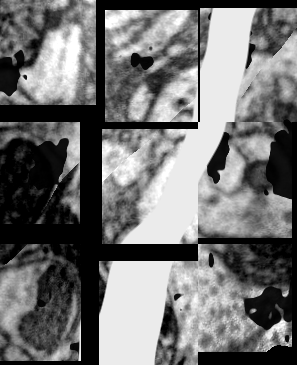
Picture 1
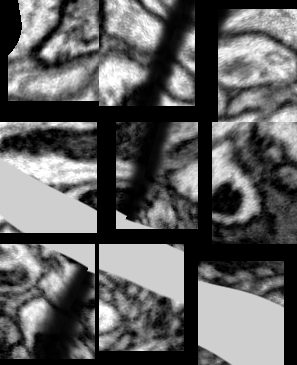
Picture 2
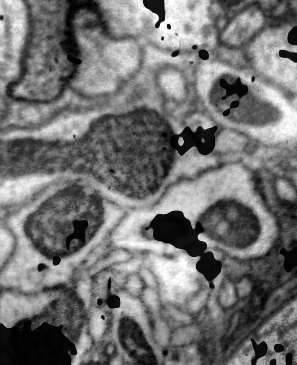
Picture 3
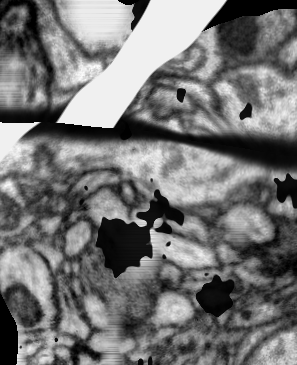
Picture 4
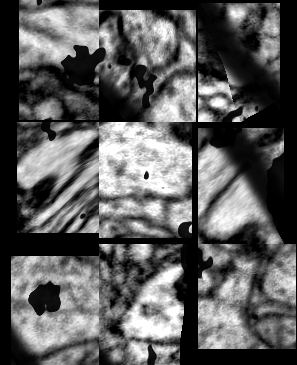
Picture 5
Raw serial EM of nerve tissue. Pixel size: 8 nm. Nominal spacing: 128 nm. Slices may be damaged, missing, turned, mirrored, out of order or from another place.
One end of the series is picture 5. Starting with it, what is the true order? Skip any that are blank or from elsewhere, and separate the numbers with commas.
5, 4, 2, 3, 1

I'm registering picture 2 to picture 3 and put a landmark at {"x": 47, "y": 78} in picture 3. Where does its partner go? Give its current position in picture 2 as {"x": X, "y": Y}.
{"x": 91, "y": 24}

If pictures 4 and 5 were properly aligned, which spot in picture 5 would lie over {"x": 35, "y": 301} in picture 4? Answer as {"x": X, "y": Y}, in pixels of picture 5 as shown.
{"x": 69, "y": 174}

